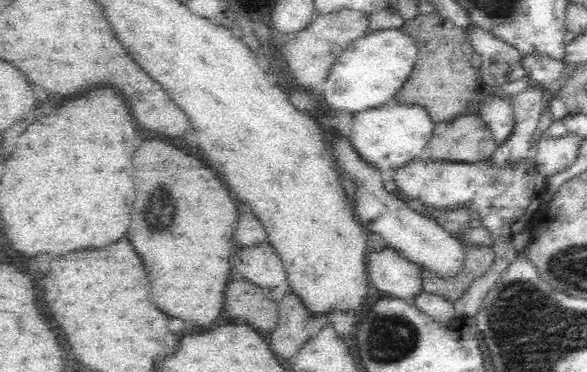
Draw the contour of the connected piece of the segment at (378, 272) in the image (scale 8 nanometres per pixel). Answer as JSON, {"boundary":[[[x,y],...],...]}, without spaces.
{"boundary":[[[383,244],[381,250],[366,252],[365,266],[369,286],[373,285],[387,295],[398,296],[410,301],[411,296],[415,296],[415,292],[422,290],[419,265],[403,256],[398,248],[393,248],[389,244]]]}

